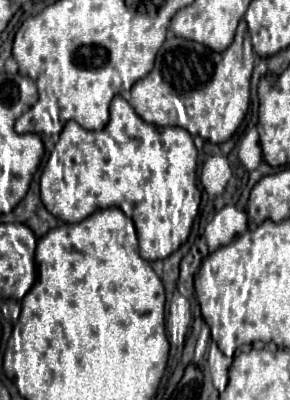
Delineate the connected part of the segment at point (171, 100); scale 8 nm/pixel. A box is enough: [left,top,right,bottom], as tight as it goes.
[130,20,256,144]

